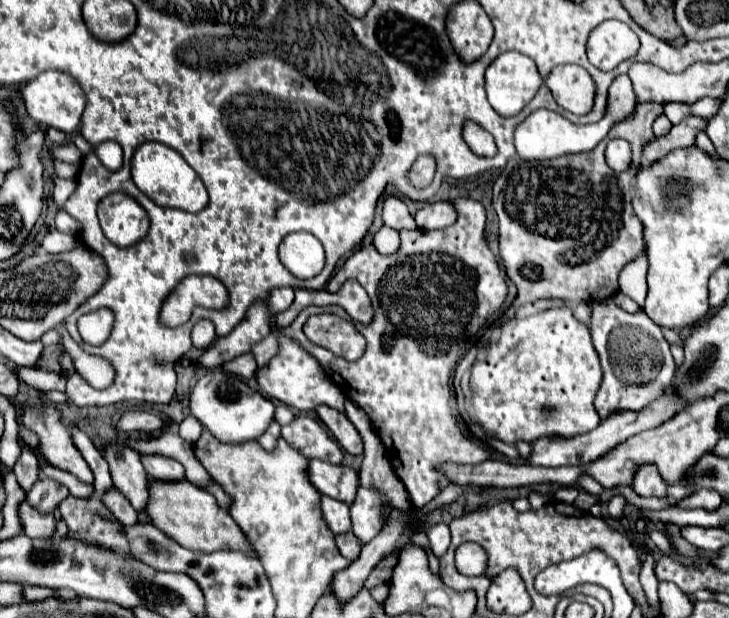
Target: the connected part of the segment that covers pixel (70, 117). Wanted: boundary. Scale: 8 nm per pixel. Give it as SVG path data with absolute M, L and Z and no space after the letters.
M45 71L39 77L35 77L25 89L23 89L23 97L27 103L27 111L29 115L41 123L43 127L55 127L59 131L75 131L79 121L81 121L81 113L85 109L85 95L79 87L79 83L63 73L63 71Z

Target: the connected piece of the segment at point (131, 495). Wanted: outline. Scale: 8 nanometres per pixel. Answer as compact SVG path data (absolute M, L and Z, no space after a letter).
M109 443L105 445L105 459L115 487L131 501L137 513L145 513L149 503L149 477L141 465L139 453L125 445Z

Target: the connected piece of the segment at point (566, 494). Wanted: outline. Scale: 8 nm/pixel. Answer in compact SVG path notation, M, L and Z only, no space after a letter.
M562 486L554 494L556 501L573 504L577 496L579 495L579 489L575 486Z

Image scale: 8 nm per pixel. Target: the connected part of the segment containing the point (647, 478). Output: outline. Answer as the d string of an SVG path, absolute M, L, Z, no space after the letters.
M643 465L635 473L633 491L641 497L663 497L667 491L667 485L659 477L659 471L655 469L655 465Z

